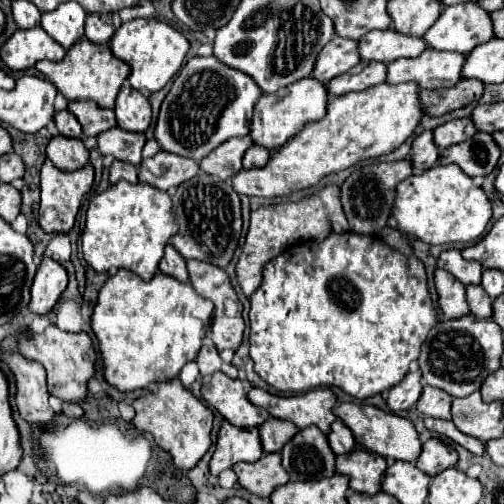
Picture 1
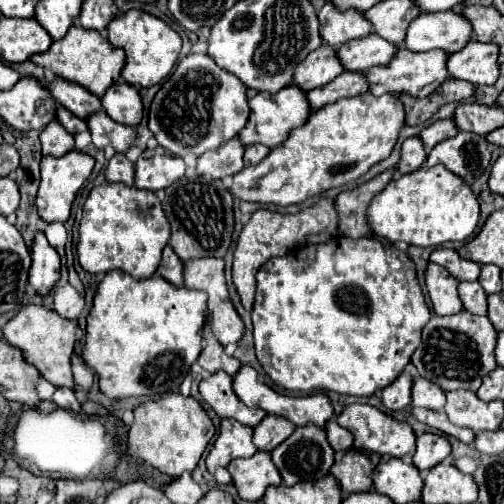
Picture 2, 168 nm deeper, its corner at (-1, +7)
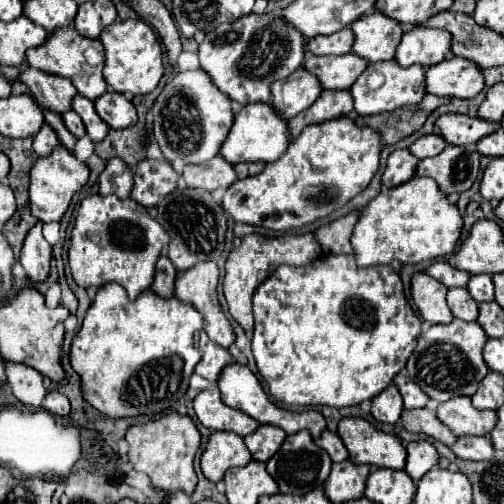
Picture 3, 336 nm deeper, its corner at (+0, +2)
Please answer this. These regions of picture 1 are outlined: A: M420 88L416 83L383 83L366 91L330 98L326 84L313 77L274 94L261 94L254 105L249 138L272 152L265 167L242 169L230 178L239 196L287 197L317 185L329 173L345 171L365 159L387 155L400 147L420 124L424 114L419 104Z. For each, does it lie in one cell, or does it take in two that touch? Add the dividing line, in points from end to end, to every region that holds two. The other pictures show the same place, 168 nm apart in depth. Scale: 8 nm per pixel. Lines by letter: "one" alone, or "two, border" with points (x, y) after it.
A: two, border (329, 97), (326, 103), (325, 114), (320, 119), (308, 122), (272, 152)

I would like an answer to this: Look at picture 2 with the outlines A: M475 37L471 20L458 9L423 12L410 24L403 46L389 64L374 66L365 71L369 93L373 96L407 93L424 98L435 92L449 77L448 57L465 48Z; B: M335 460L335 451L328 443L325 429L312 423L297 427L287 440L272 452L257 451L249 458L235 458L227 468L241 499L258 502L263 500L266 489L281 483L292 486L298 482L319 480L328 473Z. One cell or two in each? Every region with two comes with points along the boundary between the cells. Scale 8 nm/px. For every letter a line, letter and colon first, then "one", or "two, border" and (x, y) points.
A: two, border (403, 46), (412, 51), (441, 48), (450, 55)
B: two, border (271, 453), (271, 461), (281, 475), (283, 482)

